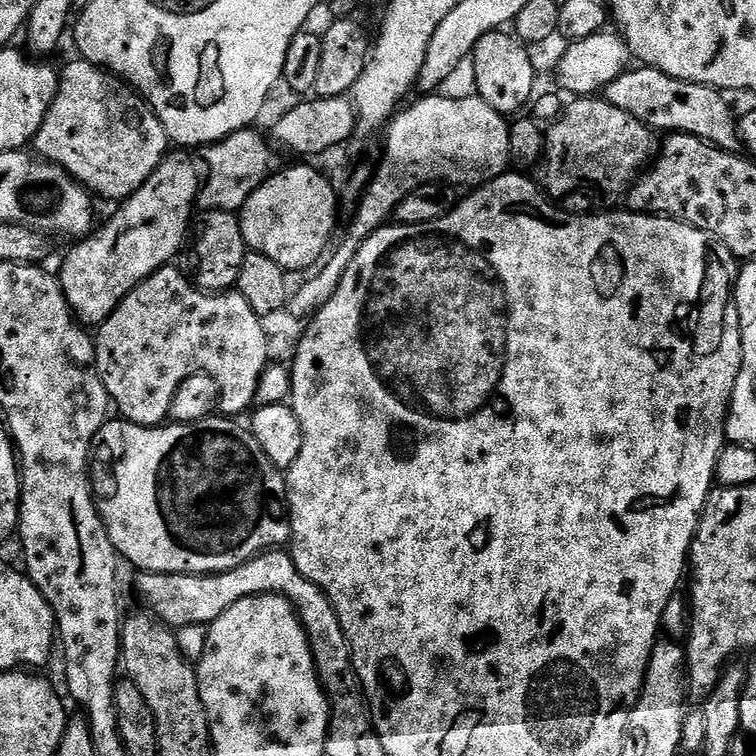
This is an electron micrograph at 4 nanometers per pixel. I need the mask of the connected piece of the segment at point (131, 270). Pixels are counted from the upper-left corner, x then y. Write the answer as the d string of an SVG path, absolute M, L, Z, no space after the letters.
M175 154L169 155L154 170L154 174L150 174L145 184L117 207L120 209L101 228L99 225L91 234L73 243L76 245L65 254L58 279L66 302L81 325L103 324L142 281L153 276L158 269L169 267L181 255L194 220L192 207L197 207L201 187L202 176L196 173L195 166L188 160L179 160Z

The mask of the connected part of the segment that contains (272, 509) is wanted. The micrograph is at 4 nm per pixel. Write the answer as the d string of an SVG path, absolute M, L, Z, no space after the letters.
M213 414L207 420L199 420L193 424L168 422L155 428L143 428L141 424L132 424L123 418L109 419L100 427L96 439L92 441L90 483L92 498L106 526L110 542L123 559L125 556L134 567L140 568L136 570L144 574L157 572L163 576L213 576L242 566L260 552L283 549L292 539L292 521L288 514L288 486L285 473L276 468L274 462L266 458L266 454L262 454L262 446L258 446L258 442L245 425L243 428L240 422L220 414Z

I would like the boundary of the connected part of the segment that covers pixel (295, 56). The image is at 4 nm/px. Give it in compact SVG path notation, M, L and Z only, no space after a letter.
M345 18L345 19L333 19L331 21L330 26L324 32L324 41L320 42L319 38L312 32L308 32L309 30L302 30L298 34L291 39L290 46L287 47L286 58L284 59L284 74L282 79L288 82L292 88L292 92L294 93L298 88L306 89L307 93L311 93L313 90L317 97L324 99L326 97L336 97L351 93L353 86L355 86L356 80L358 80L358 76L362 74L362 70L365 68L368 62L369 53L370 53L370 36L368 40L368 36L363 32L362 29L359 28L358 25L355 24L355 19Z

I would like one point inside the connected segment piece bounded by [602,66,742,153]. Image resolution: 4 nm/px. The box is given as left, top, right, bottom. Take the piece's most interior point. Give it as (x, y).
(674, 105)

